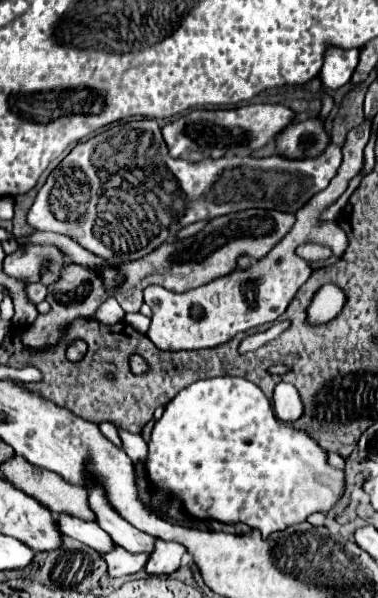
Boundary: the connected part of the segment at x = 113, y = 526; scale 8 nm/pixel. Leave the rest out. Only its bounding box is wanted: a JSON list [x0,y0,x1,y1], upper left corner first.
[89,485,153,553]

